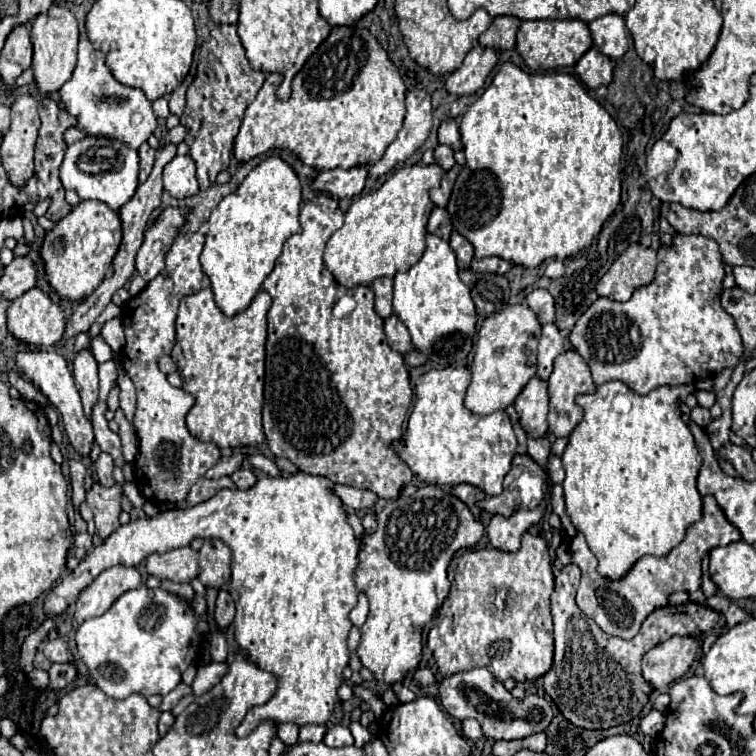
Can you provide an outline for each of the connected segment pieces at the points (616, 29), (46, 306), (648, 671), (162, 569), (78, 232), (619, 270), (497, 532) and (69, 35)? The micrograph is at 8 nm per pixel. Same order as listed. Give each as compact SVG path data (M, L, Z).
M607 14L589 24L593 46L607 58L617 60L627 52L627 28L623 16Z
M31 288L15 298L7 308L7 330L19 342L29 346L53 346L65 332L65 314L59 304L39 290Z
M673 636L643 656L643 678L653 686L653 690L667 688L677 678L681 678L697 656L699 642L695 638Z
M185 546L165 554L151 554L147 558L147 572L159 580L189 582L199 574L197 552Z
M85 200L79 206L75 206L67 216L63 216L59 222L55 222L55 226L51 230L45 232L43 244L39 248L39 256L45 264L45 278L51 284L51 288L55 290L55 294L61 300L69 300L69 302L81 302L87 296L91 296L97 286L103 282L105 278L105 270L111 266L113 262L113 254L117 254L117 246L121 244L121 220L119 214L115 210L109 210L109 206L105 206L103 202L97 200Z
M639 244L629 246L607 270L597 284L597 294L625 302L639 286L653 282L657 268L657 252L653 248L641 248Z
M538 506L534 510L517 510L511 518L493 516L487 526L489 544L503 552L517 552L521 536L541 520L543 513L543 507Z
M53 4L47 12L39 14L31 28L31 42L33 42L33 78L41 94L57 92L73 74L75 62L77 62L77 40L79 40L79 28L75 16L59 6Z

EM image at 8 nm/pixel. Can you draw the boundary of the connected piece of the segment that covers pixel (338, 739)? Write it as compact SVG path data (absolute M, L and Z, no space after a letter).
M337 724L337 726L329 728L329 732L323 738L323 742L327 746L335 746L335 748L339 748L339 746L351 746L353 744L353 736L351 736L351 732L349 732L347 726Z

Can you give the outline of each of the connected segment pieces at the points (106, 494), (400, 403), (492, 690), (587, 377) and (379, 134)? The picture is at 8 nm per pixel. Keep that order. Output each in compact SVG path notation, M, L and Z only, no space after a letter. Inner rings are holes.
M93 484L91 490L87 490L87 504L95 514L95 528L97 534L105 540L113 530L117 530L119 514L121 514L121 486L115 484L113 488L103 488L101 484Z
M317 194L313 200L309 200L301 208L299 222L301 222L301 234L295 234L295 236L291 236L285 242L283 252L277 258L275 270L263 282L263 290L273 298L273 304L271 304L269 312L267 312L269 328L267 328L265 404L263 404L263 430L265 430L265 436L267 436L269 450L277 458L281 458L281 456L289 458L301 472L307 472L307 474L313 474L313 476L325 476L331 482L347 484L347 486L355 486L355 488L365 488L365 490L375 492L379 498L395 500L399 496L401 488L413 480L413 472L409 470L409 466L405 466L405 462L401 462L401 458L389 446L393 440L399 440L403 436L403 422L407 418L407 412L409 412L409 406L411 406L411 396L413 396L413 390L411 390L411 384L409 384L409 372L405 368L403 356L397 354L395 350L391 350L389 344L387 344L387 338L385 338L385 332L383 332L383 320L373 310L373 292L371 292L369 286L355 286L351 290L351 296L357 302L357 308L355 308L355 312L351 312L351 316L347 316L347 318L333 318L333 314L331 314L331 308L333 308L333 304L337 300L337 288L339 286L337 286L333 274L327 272L327 268L323 264L323 248L325 248L327 240L331 238L331 234L337 232L343 226L343 212L339 210L337 200L327 196L327 194Z
M473 668L469 672L459 672L451 678L445 678L439 684L439 700L449 716L457 720L475 718L483 728L483 736L493 740L527 738L531 734L543 732L553 718L553 710L545 698L537 694L529 694L523 700L513 698L511 692L507 692L503 684L497 682L485 668Z
M567 350L557 356L555 370L551 378L547 380L547 390L549 390L549 416L547 416L549 432L553 436L569 436L573 428L581 422L581 416L583 416L583 408L575 404L575 396L591 394L597 390L597 386L591 380L591 370L577 350Z
M357 26L333 28L327 40L315 50L315 54L293 78L291 98L287 102L281 102L275 96L281 80L283 76L279 74L267 74L267 80L261 86L257 98L247 106L241 130L235 136L233 146L233 154L239 162L247 162L269 150L287 150L293 152L305 166L315 170L349 170L355 166L373 166L381 160L387 146L397 138L397 132L401 130L401 122L405 118L405 84L397 66L389 60L387 52L369 30L359 30Z

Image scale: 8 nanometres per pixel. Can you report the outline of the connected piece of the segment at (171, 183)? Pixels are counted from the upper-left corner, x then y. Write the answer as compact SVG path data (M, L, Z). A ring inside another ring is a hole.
M175 156L165 168L163 168L163 188L173 198L187 198L195 196L199 192L199 182L195 176L195 162L185 156Z

